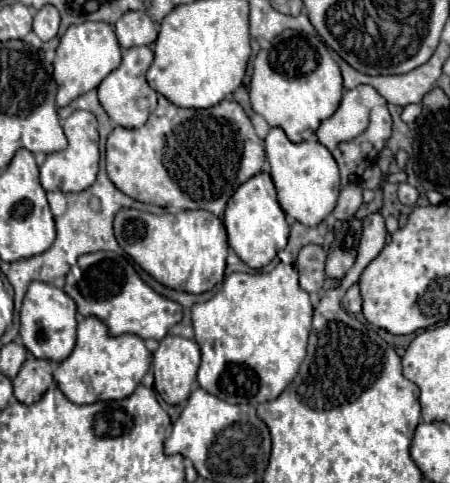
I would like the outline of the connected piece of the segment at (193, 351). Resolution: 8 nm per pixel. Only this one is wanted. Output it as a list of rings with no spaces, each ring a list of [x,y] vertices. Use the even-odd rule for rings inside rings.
[[[166,336],[160,340],[158,350],[154,352],[154,388],[166,404],[180,404],[184,402],[199,384],[196,380],[198,366],[200,366],[200,348],[194,340],[182,336]]]

